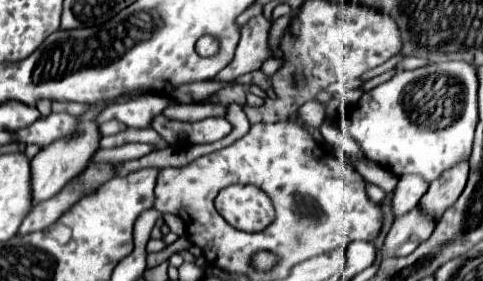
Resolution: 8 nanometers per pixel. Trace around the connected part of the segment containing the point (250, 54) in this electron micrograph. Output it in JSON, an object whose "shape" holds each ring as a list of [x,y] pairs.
{"shape":[[[265,16],[251,18],[241,28],[241,40],[237,44],[235,58],[215,76],[215,80],[231,82],[231,80],[239,78],[241,74],[257,70],[261,66],[261,62],[267,60],[269,56],[275,56],[267,44],[269,28],[271,28],[271,22]]]}

